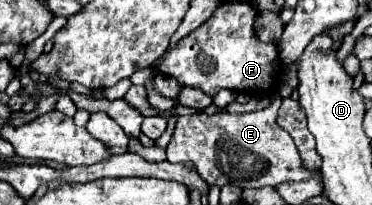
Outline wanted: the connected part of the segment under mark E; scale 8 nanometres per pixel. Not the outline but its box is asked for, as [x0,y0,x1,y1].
[166,98,316,188]

